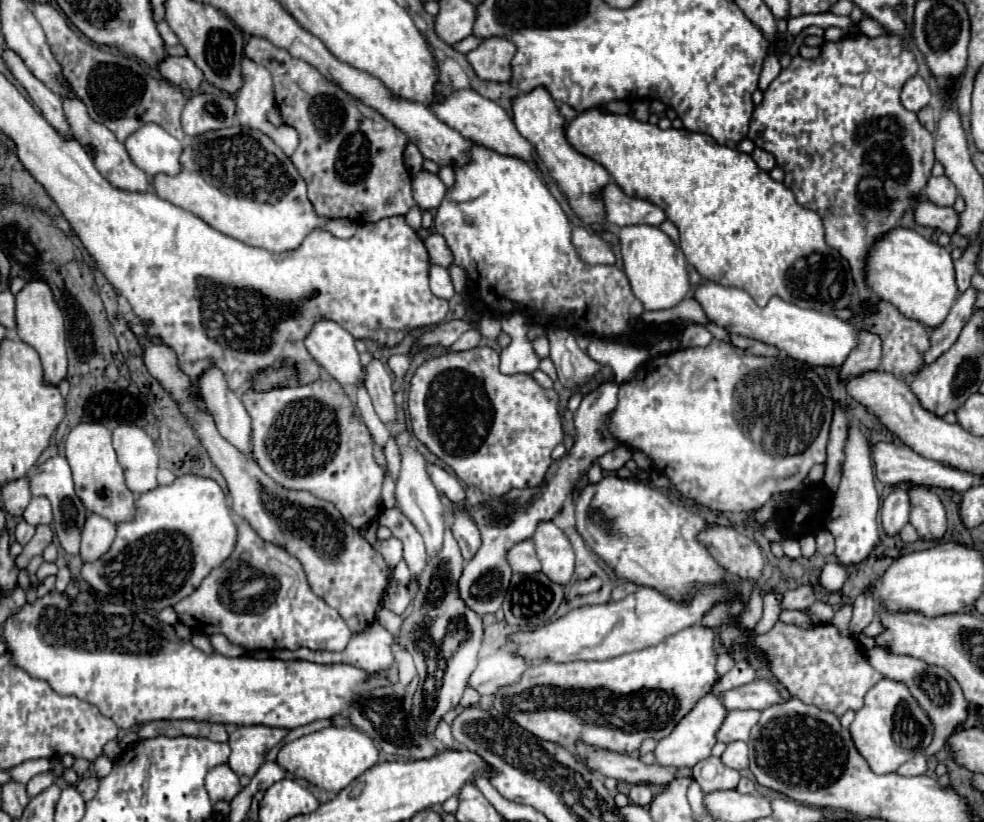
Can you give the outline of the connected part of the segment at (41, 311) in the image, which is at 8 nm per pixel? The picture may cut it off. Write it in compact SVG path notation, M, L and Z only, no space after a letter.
M42 281L26 283L26 287L16 295L16 323L18 337L24 343L32 345L40 355L44 367L44 381L50 385L60 385L67 379L68 373L66 326L64 315L60 313L48 285L44 285Z

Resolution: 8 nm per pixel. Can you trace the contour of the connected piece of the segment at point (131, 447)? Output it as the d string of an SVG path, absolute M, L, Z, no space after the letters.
M120 425L112 431L118 463L126 475L126 487L132 493L146 493L156 483L158 449L152 437L136 425Z

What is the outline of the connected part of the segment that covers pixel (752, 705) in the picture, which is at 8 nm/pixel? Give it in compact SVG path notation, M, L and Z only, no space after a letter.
M756 679L748 685L730 689L722 695L724 705L728 709L768 709L776 703L784 703L786 699L778 693L778 689L764 679Z

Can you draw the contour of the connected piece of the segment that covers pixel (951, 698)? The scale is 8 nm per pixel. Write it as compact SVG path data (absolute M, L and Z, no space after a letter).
M880 647L862 651L862 653L864 653L866 661L868 661L876 671L880 671L882 675L892 677L892 679L896 679L896 681L904 681L904 683L912 689L912 695L920 701L922 709L928 713L928 717L930 717L932 723L934 723L936 733L934 733L932 745L926 749L926 753L928 753L928 755L936 755L938 749L944 747L946 739L948 739L960 725L964 725L966 719L968 719L968 701L964 699L958 681L956 681L946 669L928 665L928 663L924 663L924 661L920 661L920 659L914 659L914 657L908 657L908 655L886 653L886 651L880 649Z

